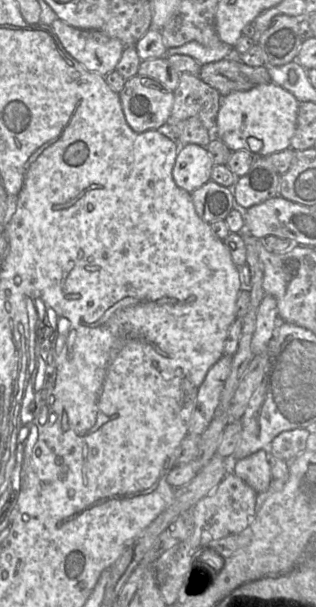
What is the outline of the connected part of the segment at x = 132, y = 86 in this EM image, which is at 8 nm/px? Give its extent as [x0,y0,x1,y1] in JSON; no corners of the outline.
[119,75,174,133]

